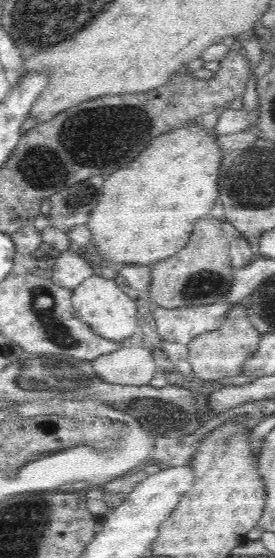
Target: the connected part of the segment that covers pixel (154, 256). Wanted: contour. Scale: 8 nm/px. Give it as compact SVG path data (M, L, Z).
M195 122L175 128L173 132L155 137L155 142L145 148L143 154L137 156L131 164L104 177L102 197L86 222L91 233L90 244L97 249L103 264L110 264L112 260L121 264L149 266L171 258L185 248L195 222L211 212L220 194L218 178L226 152L216 143L219 134L214 129L208 132L211 134Z

